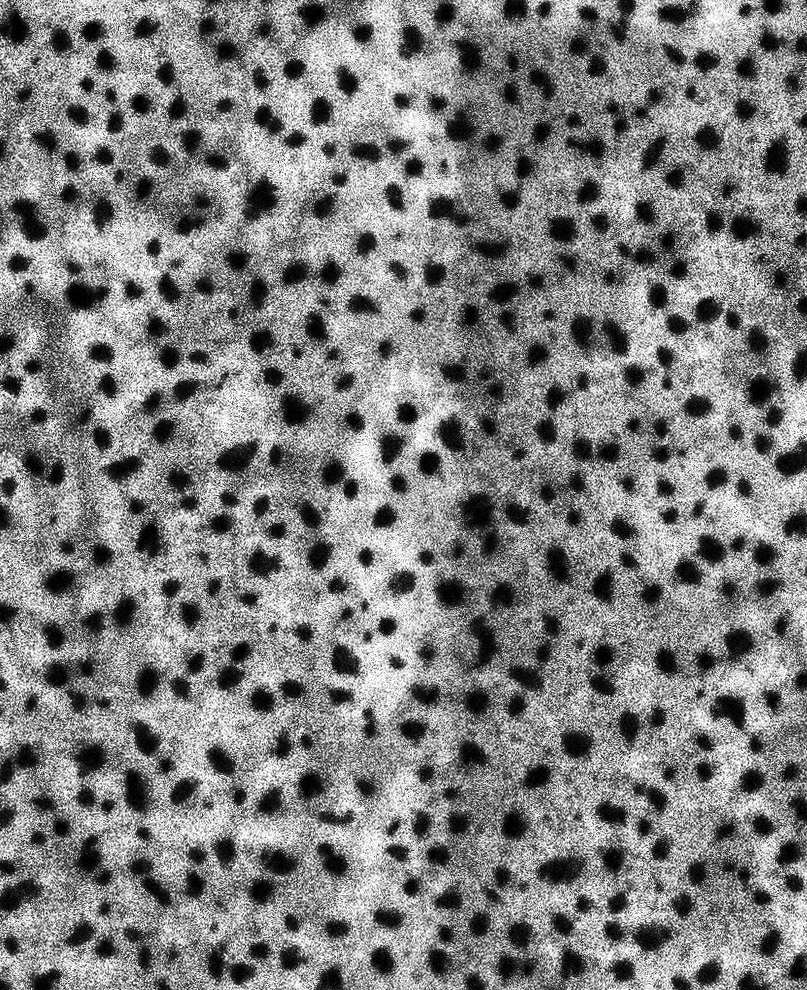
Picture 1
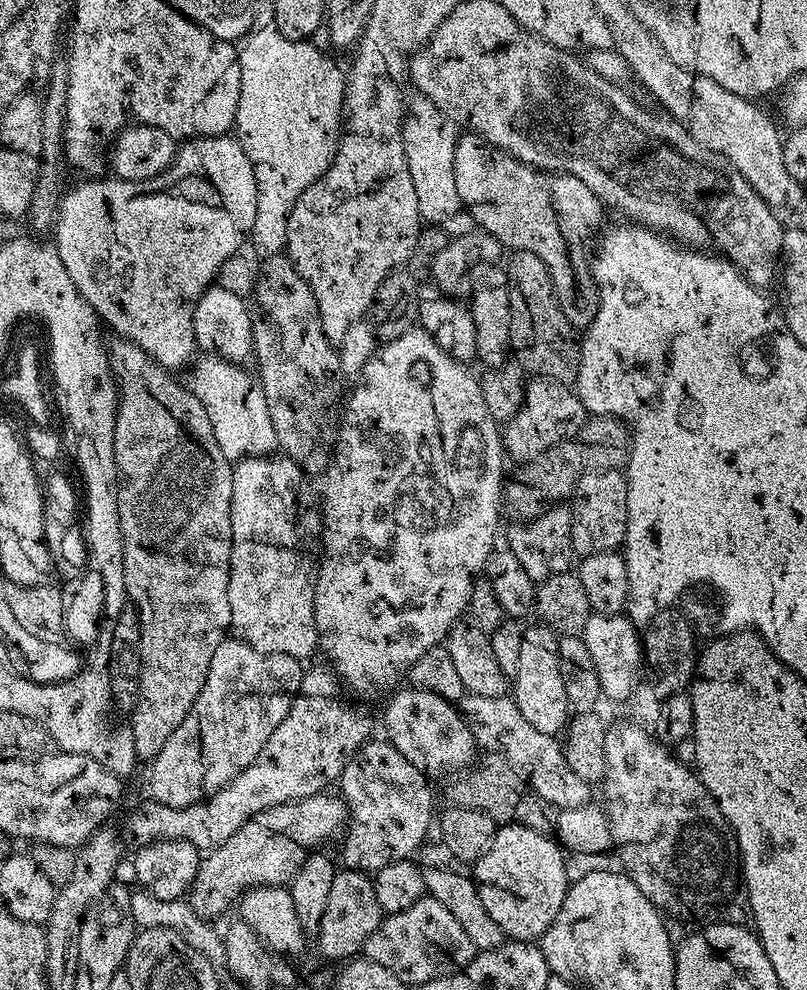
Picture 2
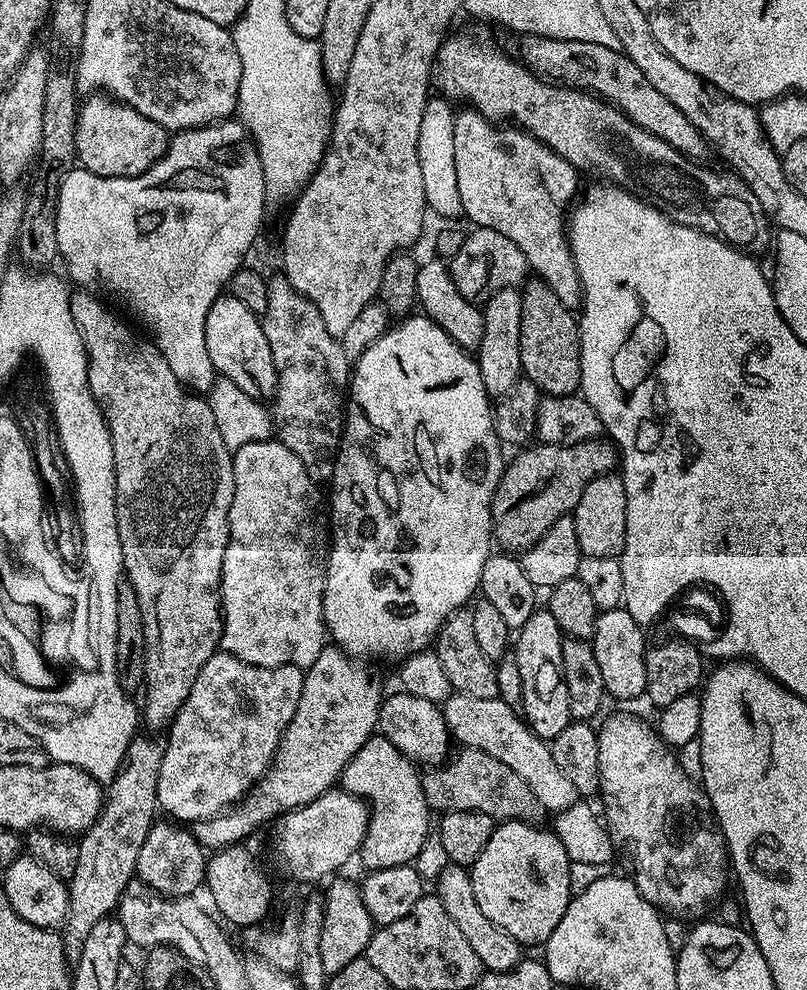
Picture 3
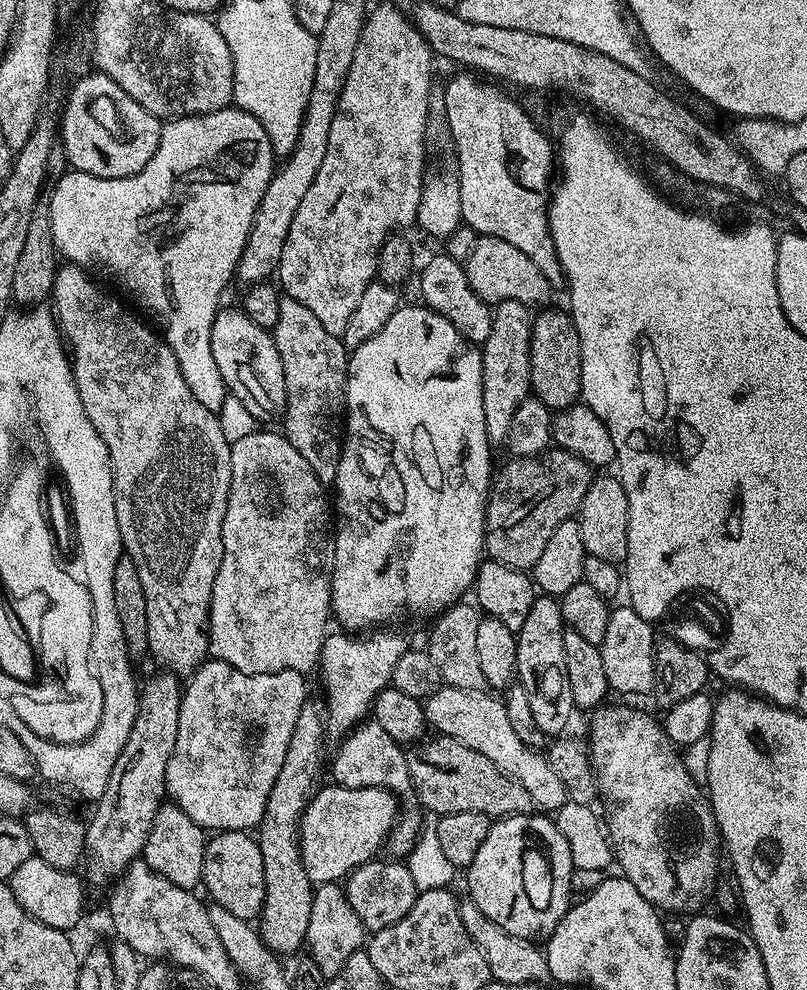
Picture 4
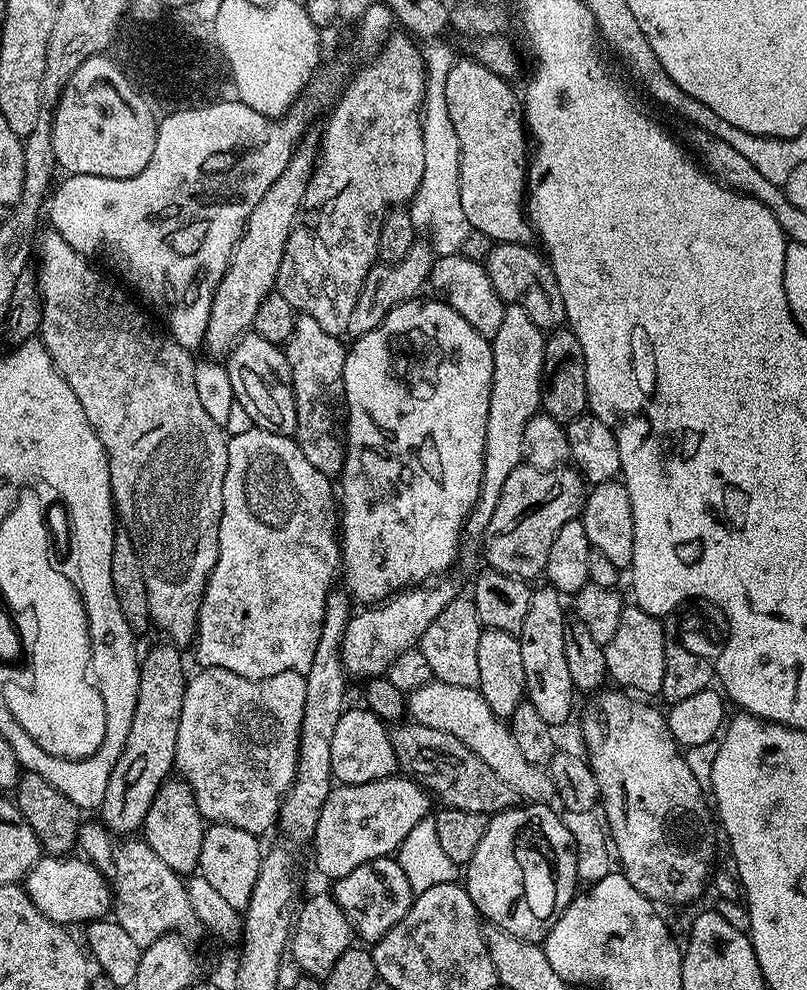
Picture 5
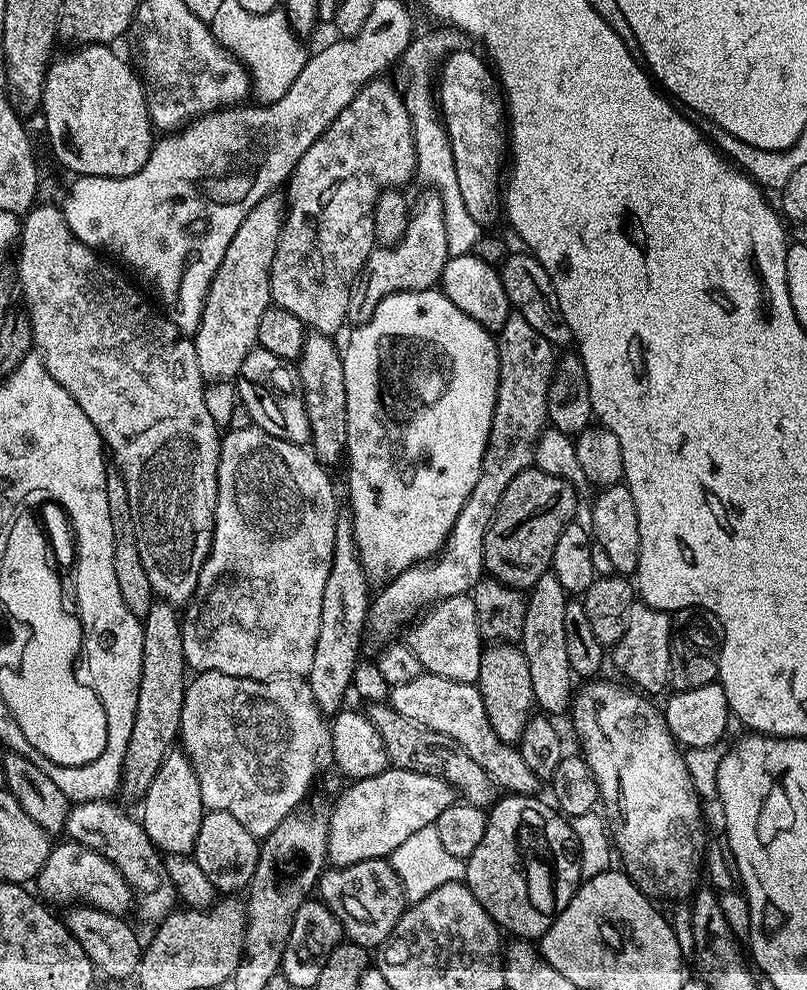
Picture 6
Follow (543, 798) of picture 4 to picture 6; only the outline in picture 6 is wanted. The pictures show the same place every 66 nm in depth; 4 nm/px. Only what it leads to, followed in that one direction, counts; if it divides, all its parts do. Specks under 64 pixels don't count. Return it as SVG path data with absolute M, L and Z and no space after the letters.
M424 672L418 678L410 678L410 682L391 685L390 703L398 714L406 714L406 718L430 730L438 730L438 734L446 734L446 738L454 738L454 742L486 770L497 789L514 796L530 796L541 791L542 782L530 766L526 766L519 747L502 742L502 738L494 734L494 726L490 726L490 718L486 718L486 706L482 706L482 694L476 684L454 682Z

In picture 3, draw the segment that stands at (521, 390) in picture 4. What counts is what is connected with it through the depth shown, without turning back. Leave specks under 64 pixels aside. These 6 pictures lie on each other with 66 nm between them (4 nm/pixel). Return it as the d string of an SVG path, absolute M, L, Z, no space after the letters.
M498 288L482 304L484 314L482 342L475 353L475 358L476 363L480 365L484 389L492 398L506 395L522 378L520 370L522 304L520 298L521 293L516 288Z

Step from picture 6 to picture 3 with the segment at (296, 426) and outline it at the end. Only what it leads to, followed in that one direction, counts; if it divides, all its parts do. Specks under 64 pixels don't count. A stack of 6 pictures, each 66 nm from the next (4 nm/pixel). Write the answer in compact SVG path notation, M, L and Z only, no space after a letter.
M222 294L210 306L206 316L206 351L210 353L210 362L216 367L223 379L234 382L250 398L268 402L276 395L276 367L270 354L270 344L266 342L261 317L238 302L230 294Z

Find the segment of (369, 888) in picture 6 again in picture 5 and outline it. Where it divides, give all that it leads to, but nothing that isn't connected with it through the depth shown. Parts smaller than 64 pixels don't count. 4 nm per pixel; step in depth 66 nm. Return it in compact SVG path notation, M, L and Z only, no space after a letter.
M383 856L377 860L358 866L358 870L350 870L341 880L331 885L330 895L336 899L338 906L352 923L353 933L364 942L381 940L410 910L414 893L406 874L402 870L399 859Z

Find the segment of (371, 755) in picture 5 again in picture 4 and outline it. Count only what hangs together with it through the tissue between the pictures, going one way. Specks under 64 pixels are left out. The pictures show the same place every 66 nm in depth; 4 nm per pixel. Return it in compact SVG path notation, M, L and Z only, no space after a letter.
M368 718L356 725L339 741L340 749L332 760L332 776L341 788L385 788L403 798L412 792L410 770L406 766L405 749L396 743L378 722Z

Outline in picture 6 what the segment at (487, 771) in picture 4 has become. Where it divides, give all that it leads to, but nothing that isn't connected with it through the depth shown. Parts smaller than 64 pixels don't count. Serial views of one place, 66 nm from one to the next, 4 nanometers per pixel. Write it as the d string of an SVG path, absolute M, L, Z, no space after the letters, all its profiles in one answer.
M388 702L369 703L366 715L370 718L370 722L374 722L374 730L378 730L378 734L382 736L391 767L442 778L456 789L465 804L487 809L496 803L498 799L496 785L492 783L486 770L482 770L482 766L478 766L478 762L474 762L474 758L470 758L470 754L466 754L466 750L462 750L458 742L454 742L454 738L446 738L446 734L438 734L438 730L430 730L406 718L406 714L398 714L398 710L394 710Z

